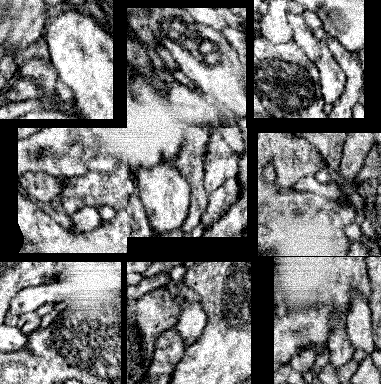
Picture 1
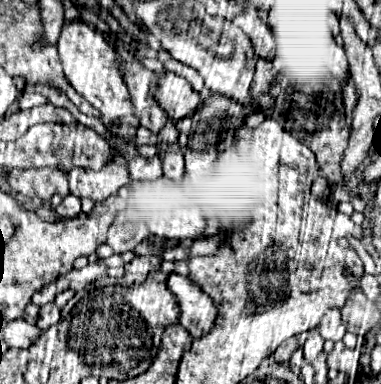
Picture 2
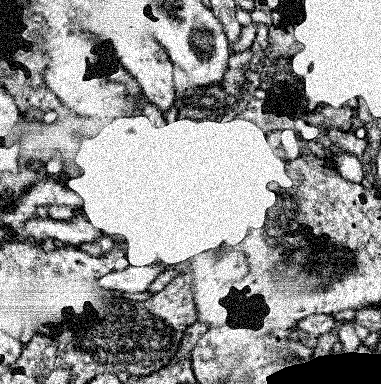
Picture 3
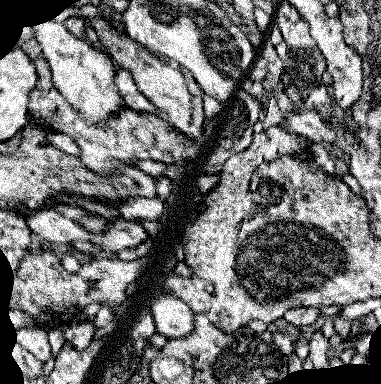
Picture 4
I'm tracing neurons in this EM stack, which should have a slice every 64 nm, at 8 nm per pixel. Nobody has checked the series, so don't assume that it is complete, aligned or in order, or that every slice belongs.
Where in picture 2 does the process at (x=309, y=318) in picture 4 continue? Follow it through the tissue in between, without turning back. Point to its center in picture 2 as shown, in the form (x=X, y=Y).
(x=284, y=352)

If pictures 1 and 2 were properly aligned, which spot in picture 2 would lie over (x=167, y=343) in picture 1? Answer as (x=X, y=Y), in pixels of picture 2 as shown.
(x=172, y=334)

